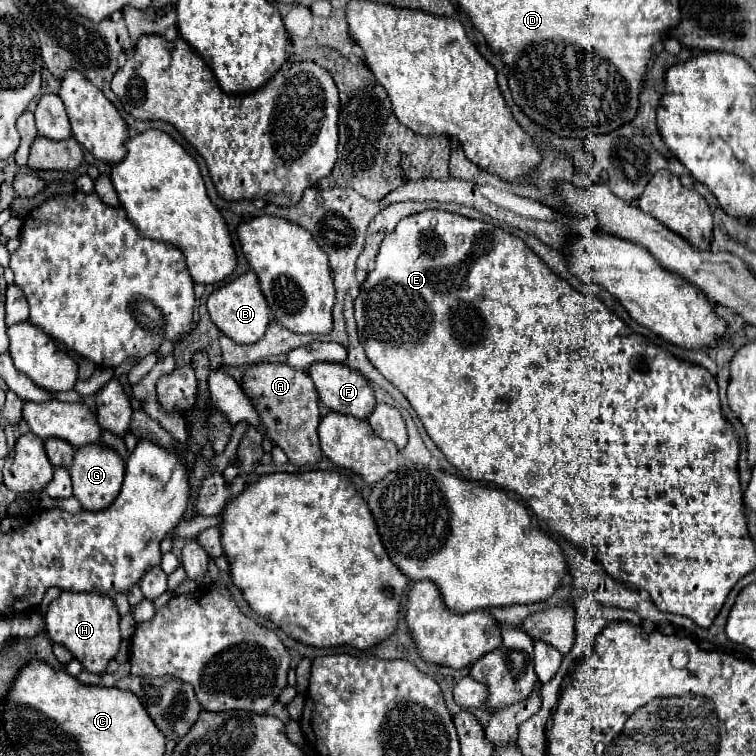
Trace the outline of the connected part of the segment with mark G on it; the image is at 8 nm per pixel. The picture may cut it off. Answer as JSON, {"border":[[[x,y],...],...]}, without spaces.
{"border":[[[85,445],[75,451],[75,459],[69,471],[73,479],[73,495],[81,501],[83,509],[101,511],[101,509],[107,509],[119,495],[125,463],[113,449],[105,445]]]}

